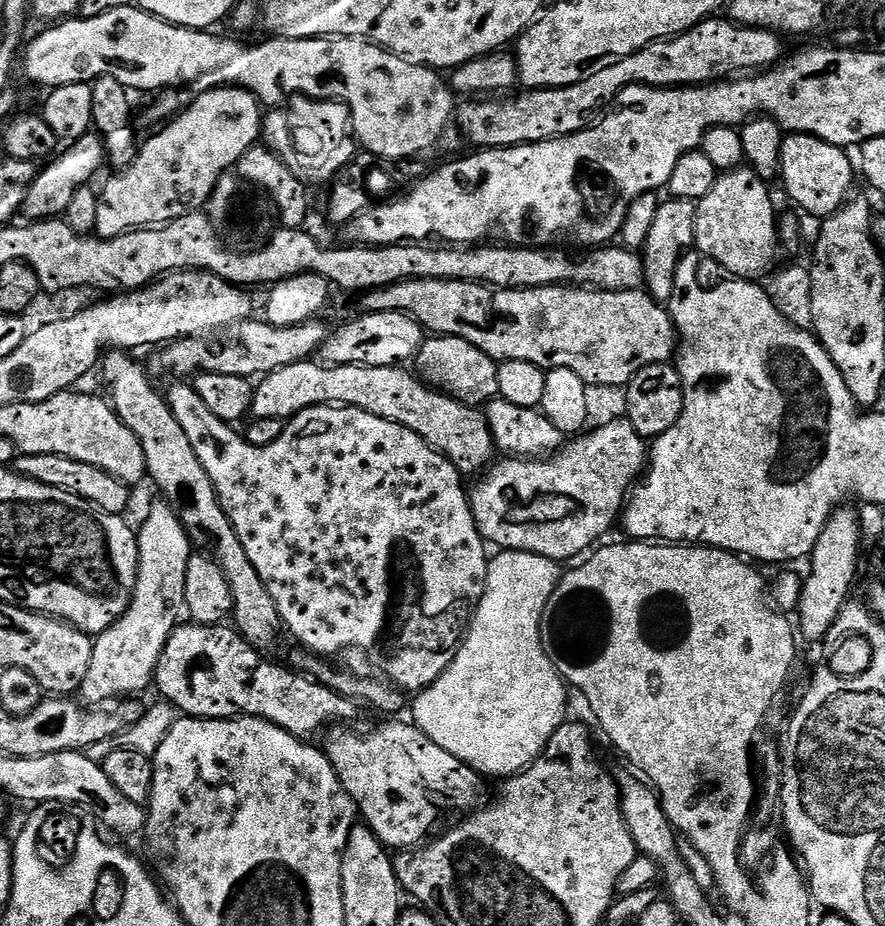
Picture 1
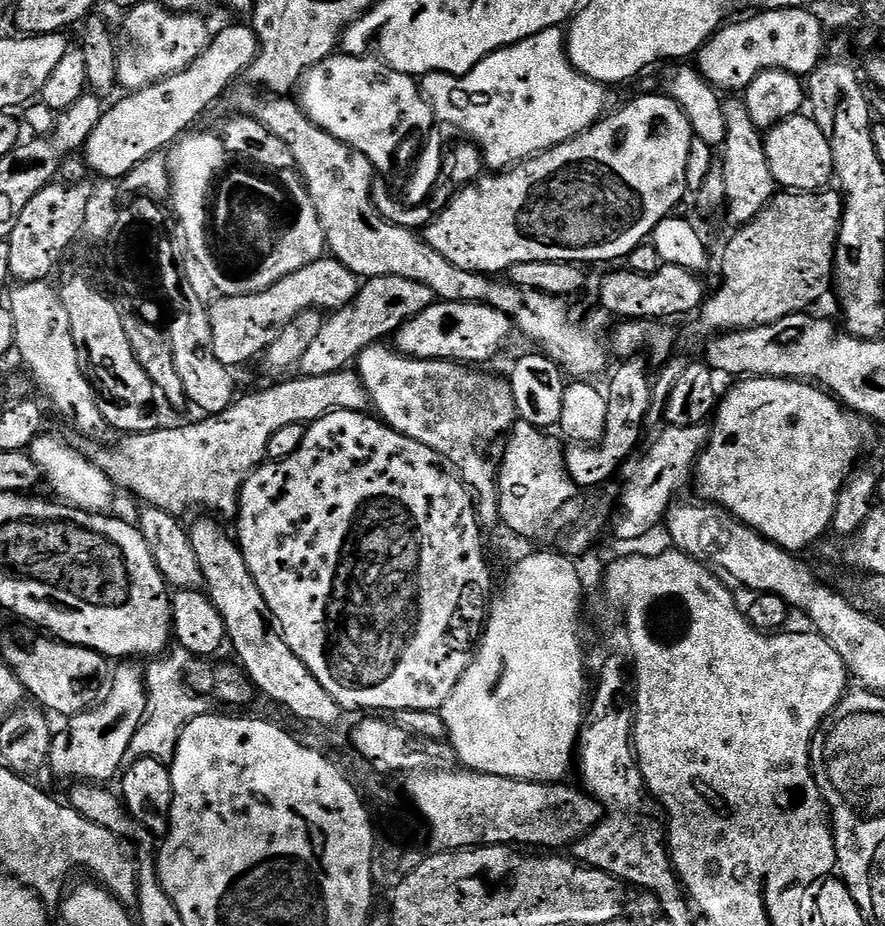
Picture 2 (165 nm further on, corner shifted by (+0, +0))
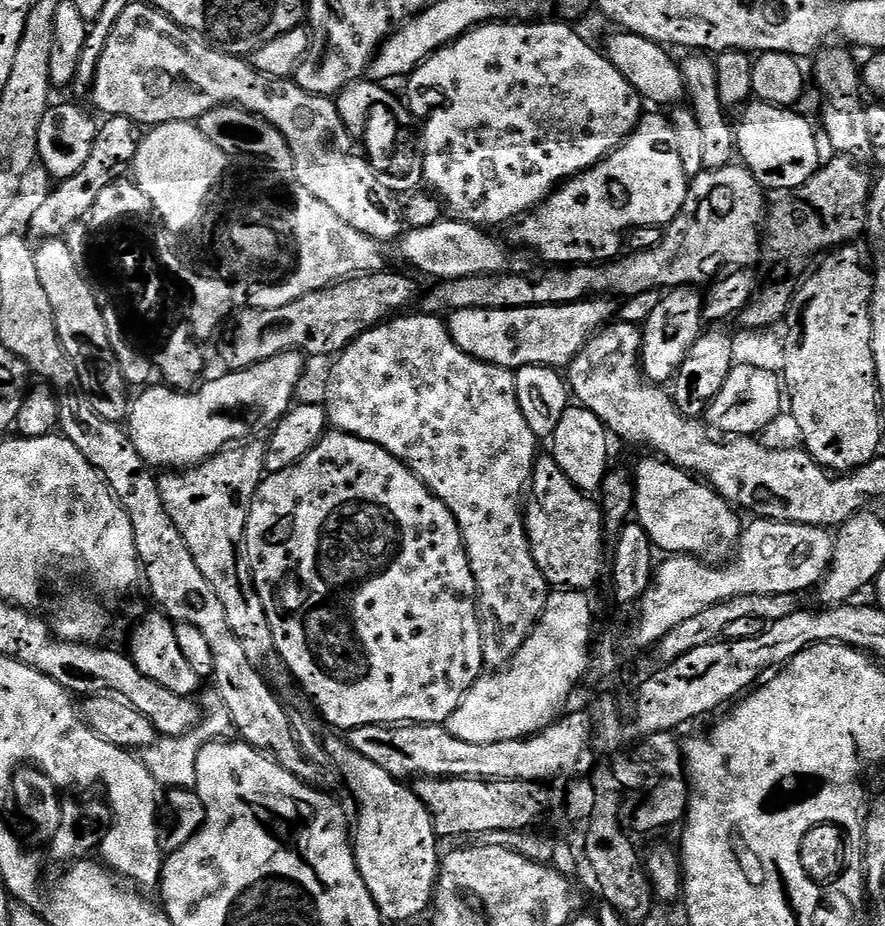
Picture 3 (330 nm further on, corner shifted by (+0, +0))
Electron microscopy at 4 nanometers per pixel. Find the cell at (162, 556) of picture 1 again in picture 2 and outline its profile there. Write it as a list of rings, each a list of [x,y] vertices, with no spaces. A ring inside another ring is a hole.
[[[117,667],[110,681],[110,691],[100,703],[87,712],[71,717],[65,732],[55,733],[47,767],[50,772],[52,768],[58,779],[67,782],[104,786],[115,781],[124,764],[131,739],[145,720],[148,710],[148,693],[145,691],[145,677],[141,669]]]

